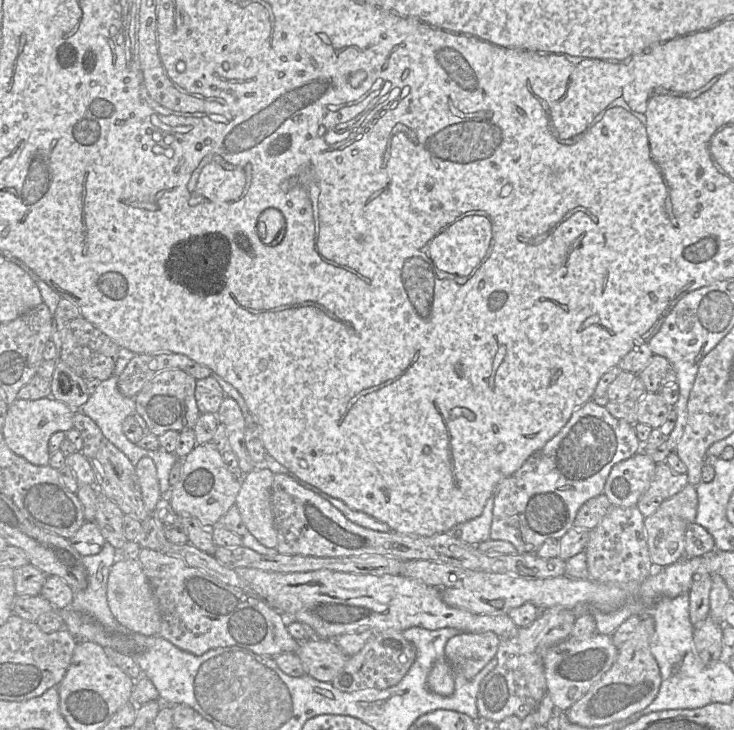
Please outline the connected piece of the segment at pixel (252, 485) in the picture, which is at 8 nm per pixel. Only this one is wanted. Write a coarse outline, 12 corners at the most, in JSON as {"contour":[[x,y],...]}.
{"contour":[[271,470],[242,478],[235,502],[249,533],[278,542],[271,509]]}

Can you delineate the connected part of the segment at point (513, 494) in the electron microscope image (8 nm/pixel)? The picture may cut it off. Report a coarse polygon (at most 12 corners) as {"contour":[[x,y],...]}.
{"contour":[[588,401],[495,488],[490,539],[535,554],[641,449]]}

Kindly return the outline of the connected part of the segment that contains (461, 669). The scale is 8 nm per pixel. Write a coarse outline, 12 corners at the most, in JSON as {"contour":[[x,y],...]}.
{"contour":[[462,632],[447,641],[455,675],[471,679],[496,656],[493,632]]}

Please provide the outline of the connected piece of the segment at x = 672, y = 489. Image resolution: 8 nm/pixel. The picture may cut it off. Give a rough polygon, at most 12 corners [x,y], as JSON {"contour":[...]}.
{"contour":[[658,463],[636,507],[644,517],[688,485],[688,477]]}

